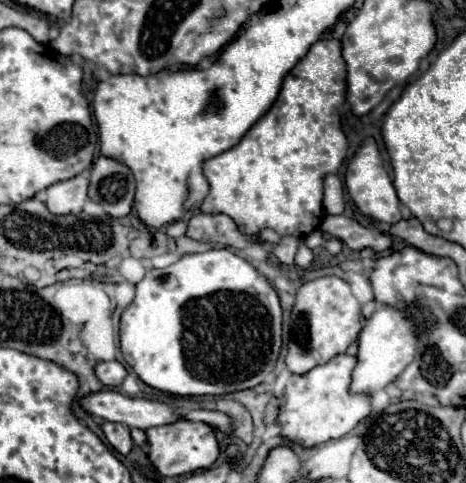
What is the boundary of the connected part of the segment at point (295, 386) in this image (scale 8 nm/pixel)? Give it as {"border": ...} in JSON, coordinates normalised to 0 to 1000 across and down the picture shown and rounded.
{"border":[[[727,733],[693,758],[676,758],[659,774],[629,774],[612,799],[612,836],[599,845],[594,874],[603,903],[637,923],[672,928],[710,907],[749,899],[783,861],[792,861],[792,824],[749,816],[753,766],[762,762],[762,737]]]}

